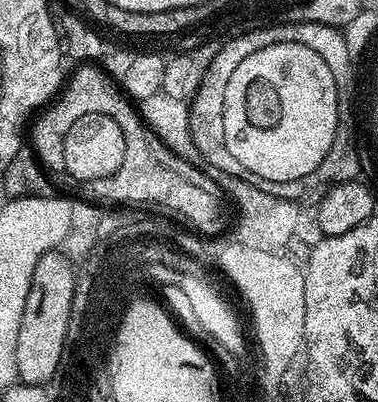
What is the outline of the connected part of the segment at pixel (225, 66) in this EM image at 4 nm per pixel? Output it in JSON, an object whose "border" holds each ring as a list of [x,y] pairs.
{"border":[[[295,20],[295,22],[274,22],[271,26],[254,26],[251,30],[242,30],[234,34],[225,43],[219,45],[216,56],[204,71],[204,80],[200,80],[200,88],[194,93],[188,105],[190,107],[190,135],[200,152],[202,162],[209,168],[220,168],[220,172],[228,172],[228,176],[236,176],[246,183],[252,184],[252,188],[259,191],[267,191],[273,196],[284,200],[294,201],[294,194],[306,194],[310,186],[318,186],[318,182],[326,182],[326,174],[313,174],[313,177],[304,178],[299,182],[288,180],[277,182],[276,180],[264,180],[264,176],[256,176],[256,172],[248,172],[232,151],[228,144],[224,144],[224,88],[228,88],[228,80],[232,80],[232,72],[244,61],[244,56],[252,56],[252,52],[260,52],[260,48],[268,48],[272,44],[304,44],[304,48],[312,48],[324,64],[334,66],[334,70],[342,70],[342,78],[356,78],[356,58],[349,54],[345,43],[343,31],[337,26],[328,24],[312,24]]]}

